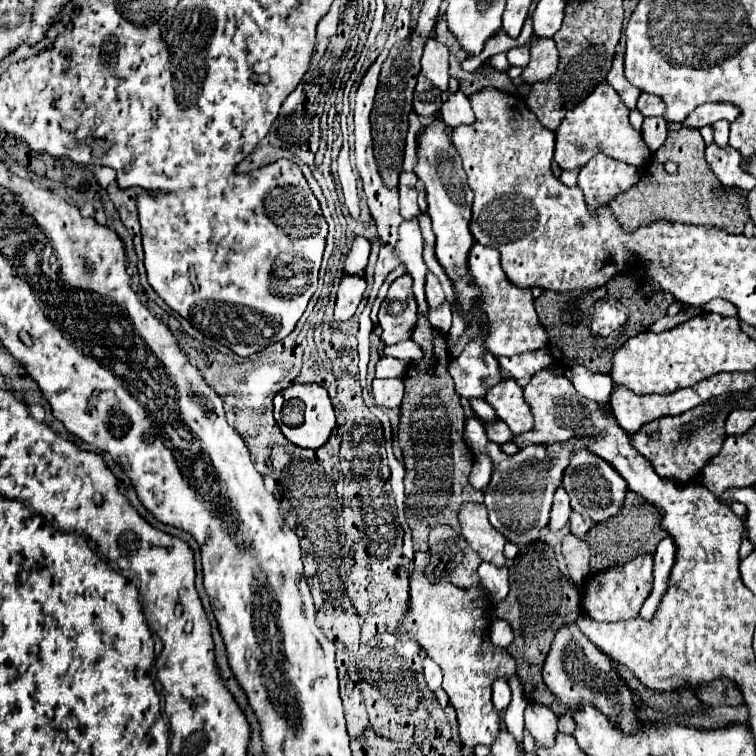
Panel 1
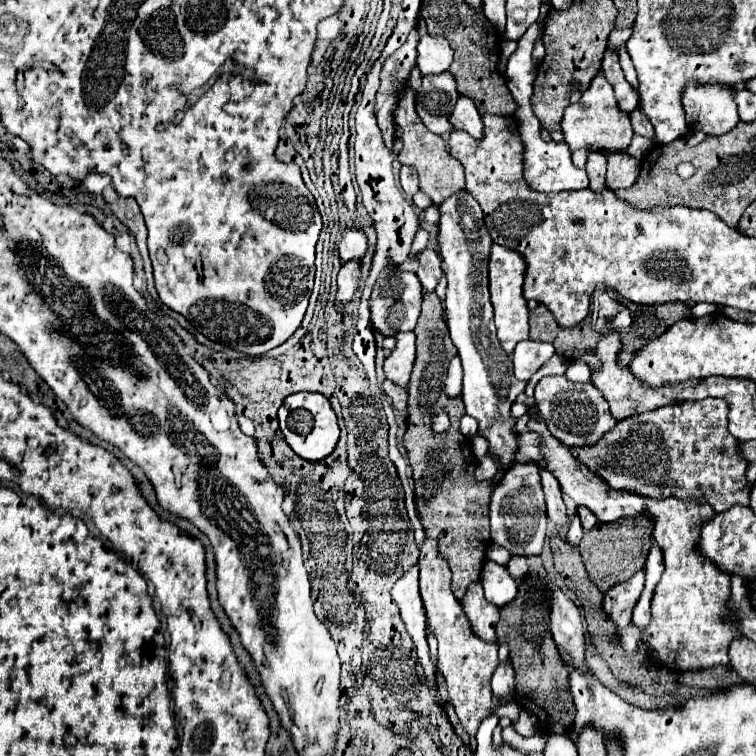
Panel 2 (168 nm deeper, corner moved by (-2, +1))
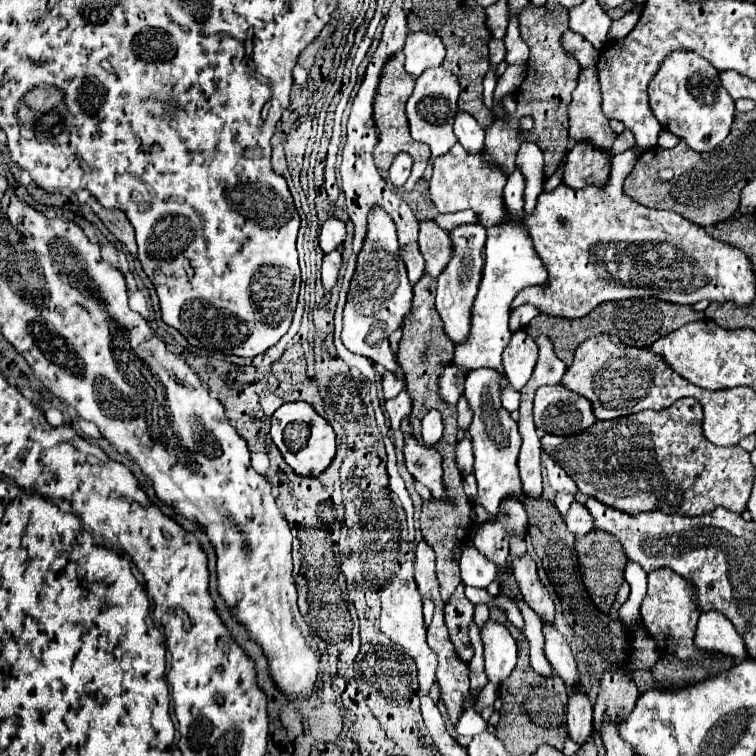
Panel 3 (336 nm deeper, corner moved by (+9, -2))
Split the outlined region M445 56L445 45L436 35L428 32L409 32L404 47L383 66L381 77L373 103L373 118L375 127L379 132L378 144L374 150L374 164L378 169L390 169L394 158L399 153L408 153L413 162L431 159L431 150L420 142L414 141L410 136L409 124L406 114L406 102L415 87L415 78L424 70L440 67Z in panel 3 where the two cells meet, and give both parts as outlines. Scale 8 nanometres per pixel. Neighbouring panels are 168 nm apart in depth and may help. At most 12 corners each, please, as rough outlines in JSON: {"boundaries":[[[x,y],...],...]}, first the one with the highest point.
{"boundaries":[[[409,32],[405,71],[418,78],[441,66],[445,45],[428,32]],[[404,52],[383,66],[373,103],[378,169],[399,153],[413,162],[431,150],[410,136],[406,102],[415,78]]]}

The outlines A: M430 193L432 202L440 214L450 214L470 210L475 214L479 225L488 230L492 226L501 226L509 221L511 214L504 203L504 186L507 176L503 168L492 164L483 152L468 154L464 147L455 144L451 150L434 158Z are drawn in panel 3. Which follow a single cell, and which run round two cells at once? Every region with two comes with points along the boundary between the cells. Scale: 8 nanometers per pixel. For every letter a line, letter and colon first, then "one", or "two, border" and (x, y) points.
A: one

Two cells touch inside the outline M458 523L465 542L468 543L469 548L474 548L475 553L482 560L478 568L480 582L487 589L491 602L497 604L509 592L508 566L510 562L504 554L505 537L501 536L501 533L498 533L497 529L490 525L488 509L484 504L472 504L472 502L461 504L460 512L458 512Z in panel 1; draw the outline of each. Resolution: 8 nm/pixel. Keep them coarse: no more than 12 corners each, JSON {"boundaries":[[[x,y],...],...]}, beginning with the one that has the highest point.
{"boundaries":[[[461,504],[458,523],[482,562],[508,568],[505,537],[486,505]],[[479,564],[478,575],[492,603],[509,592],[508,568]]]}

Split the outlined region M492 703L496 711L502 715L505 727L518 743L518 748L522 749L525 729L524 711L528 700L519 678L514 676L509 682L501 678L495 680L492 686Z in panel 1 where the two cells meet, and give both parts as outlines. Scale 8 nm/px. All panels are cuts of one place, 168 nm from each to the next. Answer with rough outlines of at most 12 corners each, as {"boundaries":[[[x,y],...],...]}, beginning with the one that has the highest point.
{"boundaries":[[[518,677],[511,678],[511,703],[502,715],[522,749],[526,700]],[[498,678],[492,686],[492,703],[501,715],[511,703],[509,682]]]}

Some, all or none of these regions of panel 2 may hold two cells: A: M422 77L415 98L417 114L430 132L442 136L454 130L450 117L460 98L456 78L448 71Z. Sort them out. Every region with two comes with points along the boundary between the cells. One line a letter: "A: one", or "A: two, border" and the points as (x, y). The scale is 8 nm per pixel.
A: one

